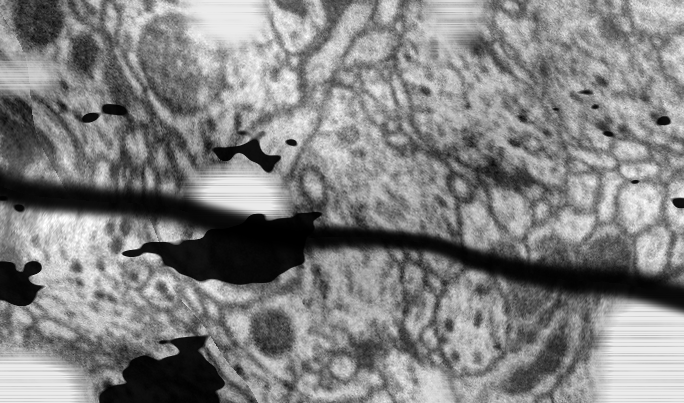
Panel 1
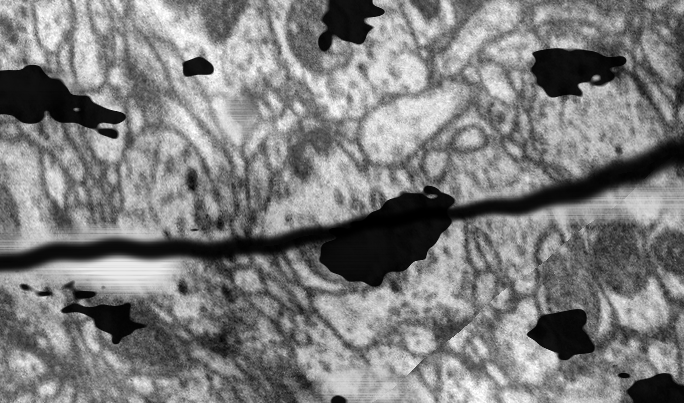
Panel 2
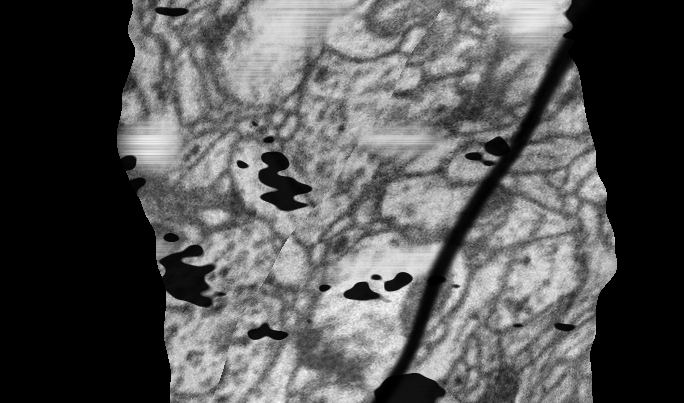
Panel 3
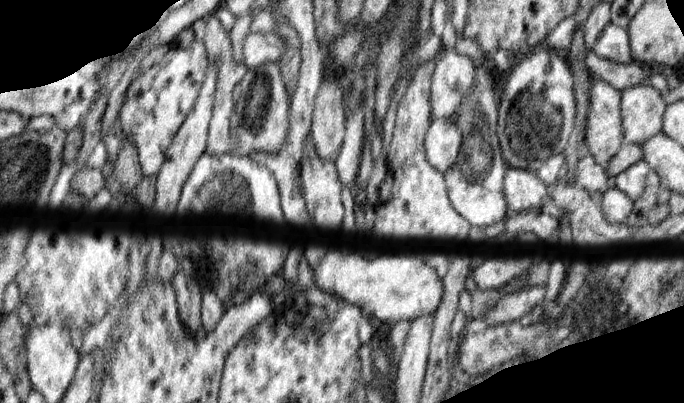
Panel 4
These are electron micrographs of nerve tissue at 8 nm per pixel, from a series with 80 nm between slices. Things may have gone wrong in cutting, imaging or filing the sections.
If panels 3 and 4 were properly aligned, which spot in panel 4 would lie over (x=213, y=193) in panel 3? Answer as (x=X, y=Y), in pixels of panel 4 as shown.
(x=399, y=342)

